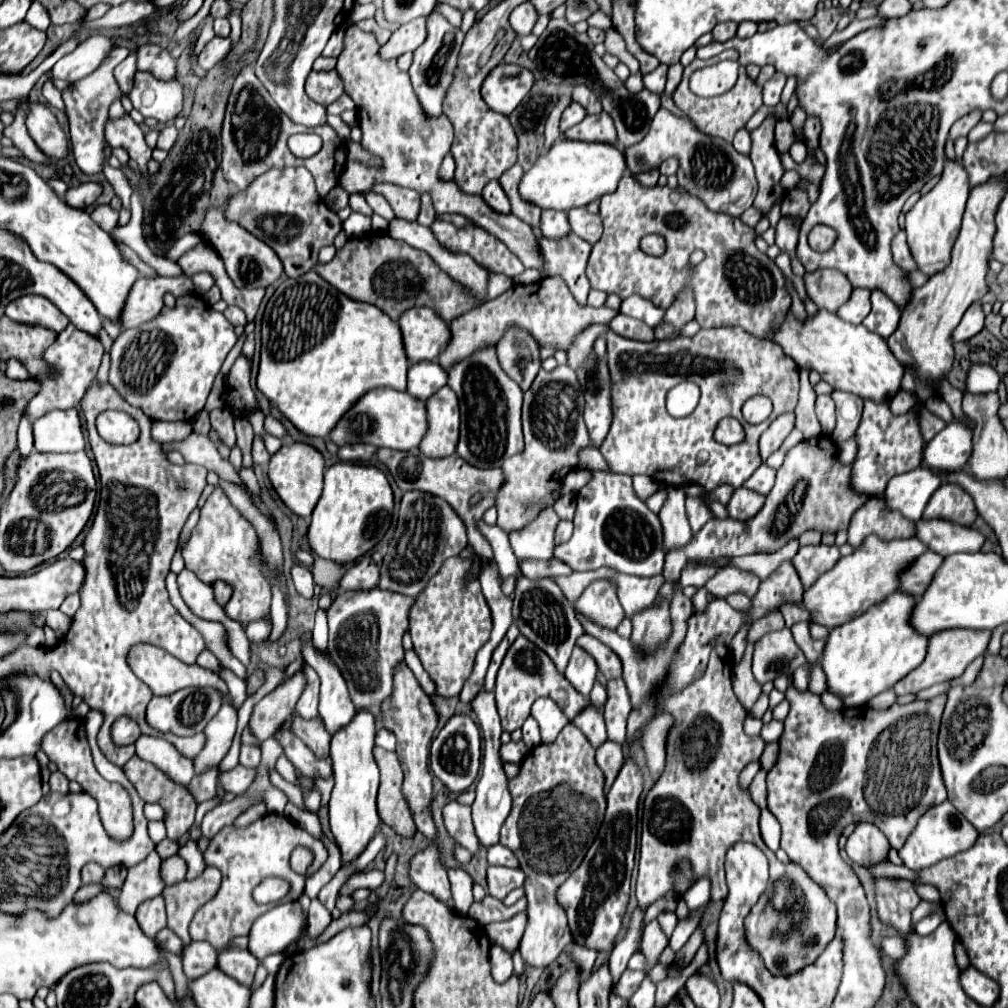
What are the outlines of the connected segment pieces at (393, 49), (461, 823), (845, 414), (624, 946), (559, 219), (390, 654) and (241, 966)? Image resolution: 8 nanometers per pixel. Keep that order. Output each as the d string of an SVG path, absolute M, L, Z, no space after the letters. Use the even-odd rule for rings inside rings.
M417 17L415 21L409 21L405 25L401 25L391 39L381 47L381 57L383 59L391 59L391 57L399 57L407 51L415 51L427 37L427 27L425 27L425 17Z
M451 801L443 807L443 821L449 831L449 835L457 841L457 845L465 847L473 857L481 849L481 843L475 835L473 821L471 821L471 807L461 805L457 801Z
M833 391L831 397L835 401L837 413L832 439L834 442L841 443L855 434L861 421L863 399L859 399L853 393L845 393L845 391ZM839 429L845 429L845 431L839 431Z
M637 909L633 913L633 919L631 919L631 927L625 935L625 939L621 943L615 945L611 957L609 957L609 971L611 971L611 977L613 977L613 987L617 985L619 977L623 975L623 971L627 969L627 961L629 957L635 953L635 945L637 945L637 937L641 933L641 919L643 919L643 911L645 909Z
M541 211L541 219L539 219L539 229L545 237L565 237L569 233L569 221L567 221L567 213L559 213L559 211Z
M369 589L369 591L345 591L335 597L327 611L329 619L329 645L327 651L333 663L343 673L351 701L357 709L369 709L381 705L391 693L393 685L393 667L403 661L401 637L409 627L409 607L415 597Z
M223 949L219 953L219 969L239 981L245 987L253 985L255 969L259 961L247 949Z

